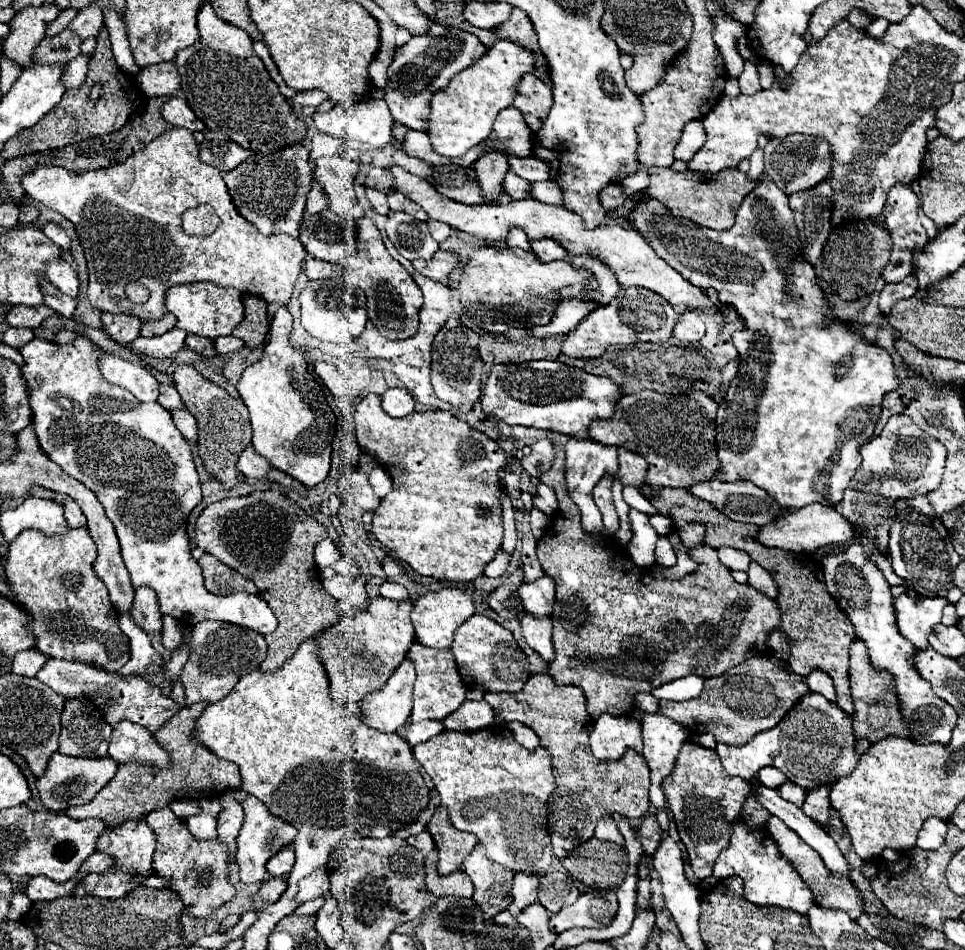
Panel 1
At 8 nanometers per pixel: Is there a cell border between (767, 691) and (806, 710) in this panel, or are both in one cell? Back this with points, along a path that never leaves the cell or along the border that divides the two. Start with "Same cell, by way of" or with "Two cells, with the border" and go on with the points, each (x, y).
Two cells, with the border (717, 743), (736, 746), (747, 744), (756, 734), (777, 726), (780, 720), (794, 706), (797, 706), (798, 702), (809, 691)

